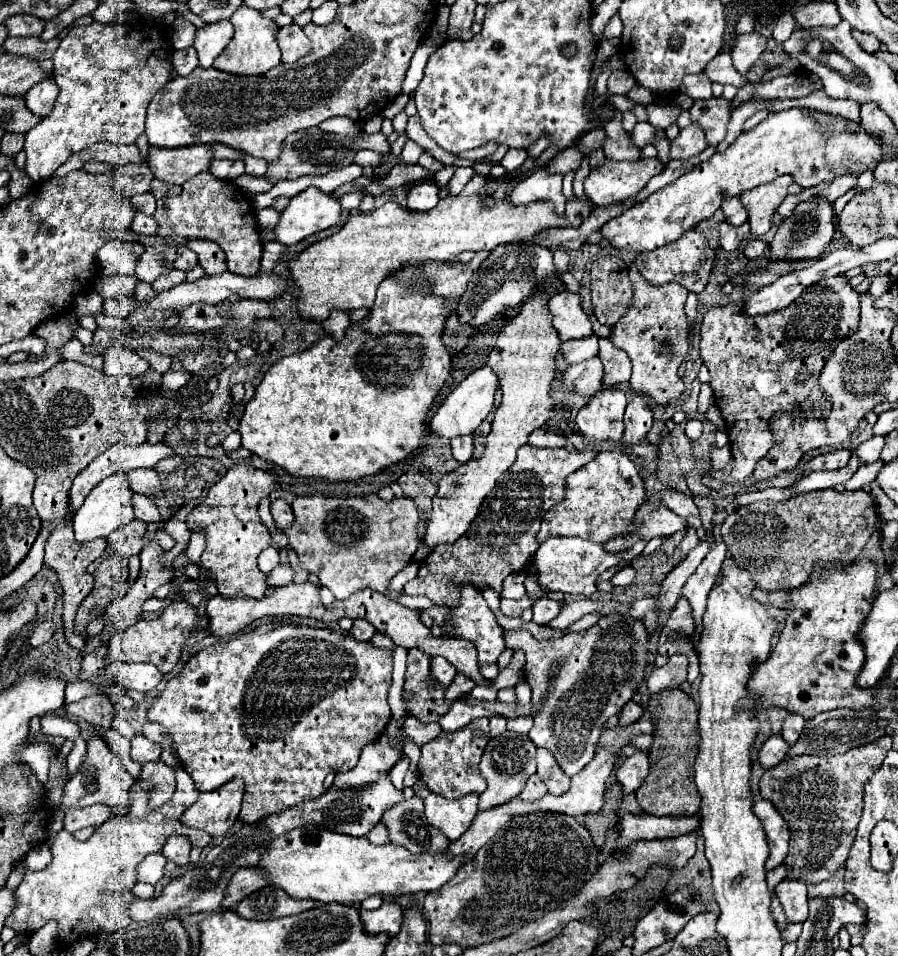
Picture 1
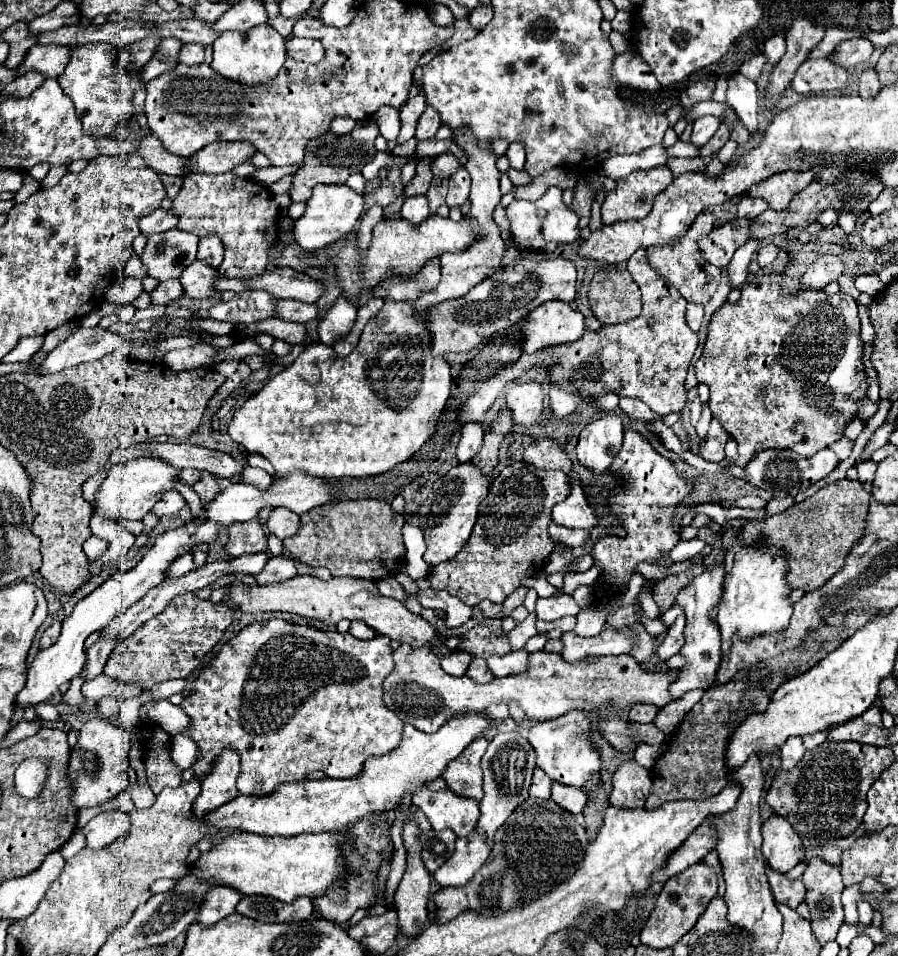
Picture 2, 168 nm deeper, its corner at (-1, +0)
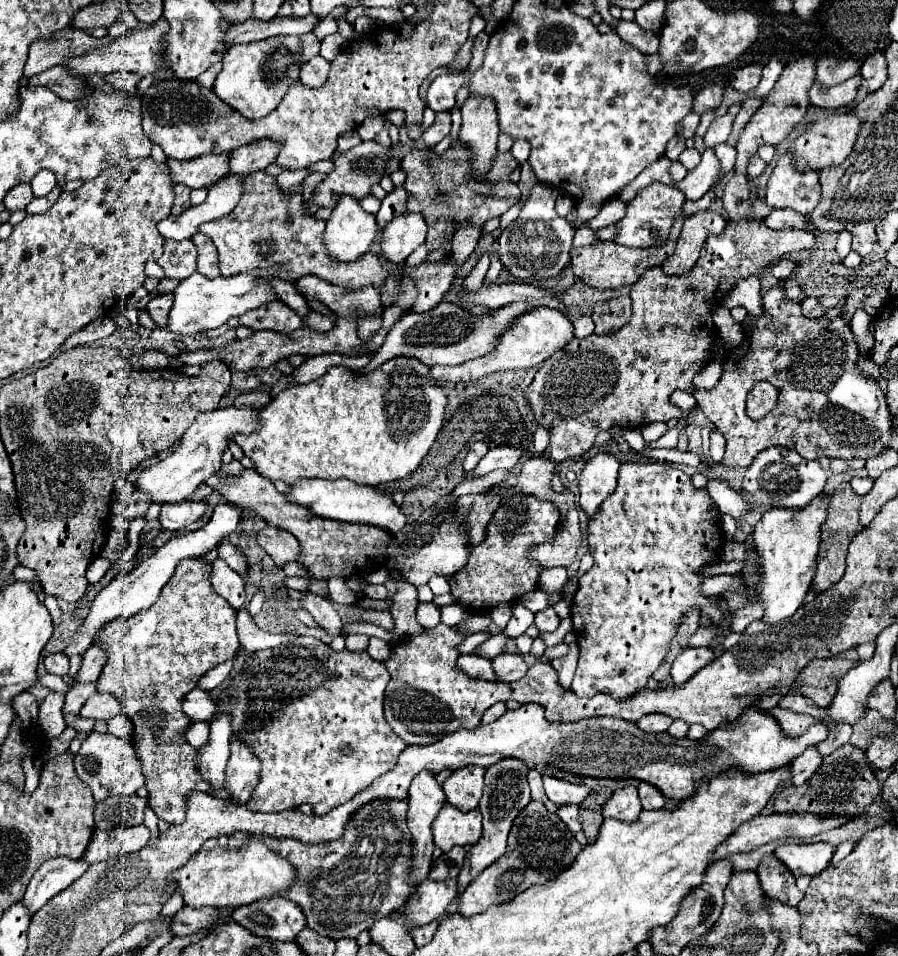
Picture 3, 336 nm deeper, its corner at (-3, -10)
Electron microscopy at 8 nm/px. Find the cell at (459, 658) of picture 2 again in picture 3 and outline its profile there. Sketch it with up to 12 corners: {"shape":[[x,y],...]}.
{"shape":[[467,654],[459,668],[479,680],[497,682],[489,658]]}

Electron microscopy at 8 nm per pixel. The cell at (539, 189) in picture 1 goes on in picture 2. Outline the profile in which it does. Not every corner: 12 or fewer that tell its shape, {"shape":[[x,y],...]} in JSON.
{"shape":[[551,186],[507,206],[511,234],[529,250],[579,238],[579,218]]}

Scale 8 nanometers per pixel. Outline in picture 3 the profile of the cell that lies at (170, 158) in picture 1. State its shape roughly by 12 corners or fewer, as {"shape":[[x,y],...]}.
{"shape":[[269,138],[231,152],[233,174],[253,174],[275,162],[281,144]]}

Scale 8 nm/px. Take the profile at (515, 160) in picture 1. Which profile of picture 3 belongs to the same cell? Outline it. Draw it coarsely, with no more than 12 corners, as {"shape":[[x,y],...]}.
{"shape":[[515,140],[511,154],[519,164],[529,158],[529,142]]}

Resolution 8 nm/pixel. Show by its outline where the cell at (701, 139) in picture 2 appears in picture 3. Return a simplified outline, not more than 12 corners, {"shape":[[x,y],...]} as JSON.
{"shape":[[725,114],[711,122],[705,146],[727,142],[733,116]]}

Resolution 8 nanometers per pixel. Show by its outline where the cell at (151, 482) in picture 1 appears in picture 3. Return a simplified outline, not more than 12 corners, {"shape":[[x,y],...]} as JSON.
{"shape":[[207,502],[163,504],[163,530],[183,532],[203,518]]}

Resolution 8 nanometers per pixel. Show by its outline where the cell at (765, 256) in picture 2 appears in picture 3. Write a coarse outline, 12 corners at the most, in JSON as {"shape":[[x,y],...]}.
{"shape":[[779,260],[771,274],[787,280],[795,270],[791,260]]}

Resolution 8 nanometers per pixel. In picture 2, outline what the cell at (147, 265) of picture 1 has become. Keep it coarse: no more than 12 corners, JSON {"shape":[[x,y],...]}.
{"shape":[[177,228],[153,234],[141,254],[155,280],[179,278],[199,238]]}

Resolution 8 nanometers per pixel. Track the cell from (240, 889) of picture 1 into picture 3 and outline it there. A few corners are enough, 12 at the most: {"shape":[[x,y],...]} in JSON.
{"shape":[[181,908],[171,918],[175,938],[215,922],[213,908]]}

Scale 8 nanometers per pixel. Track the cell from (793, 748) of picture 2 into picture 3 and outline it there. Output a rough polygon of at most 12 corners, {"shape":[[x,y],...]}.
{"shape":[[817,748],[791,762],[793,784],[805,784],[821,766]]}

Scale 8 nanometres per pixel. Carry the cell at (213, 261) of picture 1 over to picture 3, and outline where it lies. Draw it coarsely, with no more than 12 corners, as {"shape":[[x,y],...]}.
{"shape":[[205,234],[193,236],[199,256],[197,272],[221,276],[217,248]]}

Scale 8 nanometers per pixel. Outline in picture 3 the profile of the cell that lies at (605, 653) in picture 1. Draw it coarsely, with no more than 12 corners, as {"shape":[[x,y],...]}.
{"shape":[[543,778],[547,798],[555,806],[581,804],[587,786]]}

